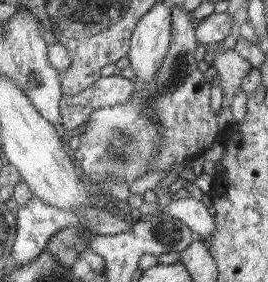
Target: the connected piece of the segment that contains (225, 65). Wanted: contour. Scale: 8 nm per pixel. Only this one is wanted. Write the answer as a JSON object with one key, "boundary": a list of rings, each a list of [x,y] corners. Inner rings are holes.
{"boundary":[[[227,49],[227,51],[219,50],[219,53],[216,53],[212,66],[218,71],[221,79],[219,87],[223,93],[223,108],[220,109],[220,114],[217,116],[218,128],[222,132],[223,129],[234,123],[230,104],[241,85],[241,79],[251,71],[252,65],[233,49]]]}

